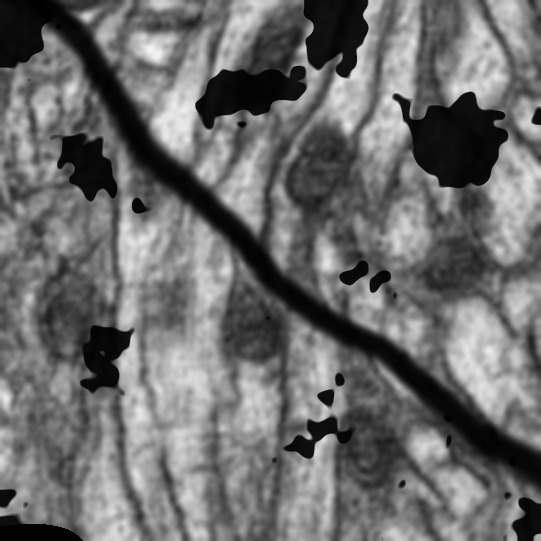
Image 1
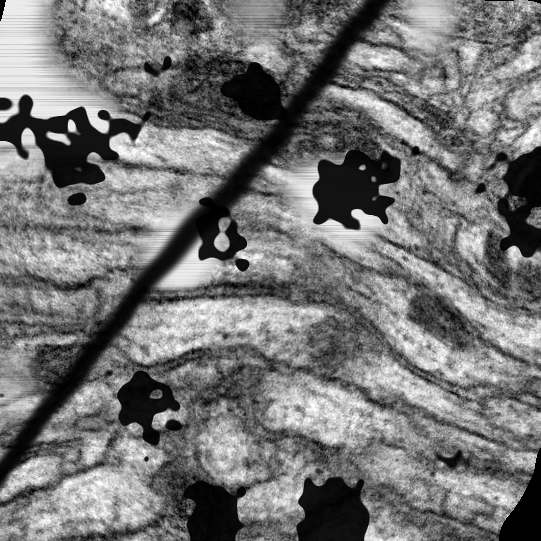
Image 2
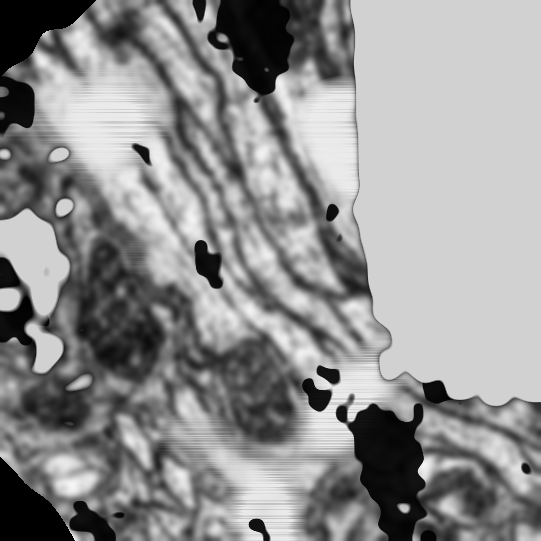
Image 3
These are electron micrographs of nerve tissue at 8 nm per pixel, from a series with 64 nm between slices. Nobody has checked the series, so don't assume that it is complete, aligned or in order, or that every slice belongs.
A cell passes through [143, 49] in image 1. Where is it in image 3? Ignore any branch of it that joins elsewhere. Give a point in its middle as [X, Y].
[454, 486]

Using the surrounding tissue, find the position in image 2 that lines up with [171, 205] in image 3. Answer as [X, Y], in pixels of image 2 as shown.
[161, 176]

